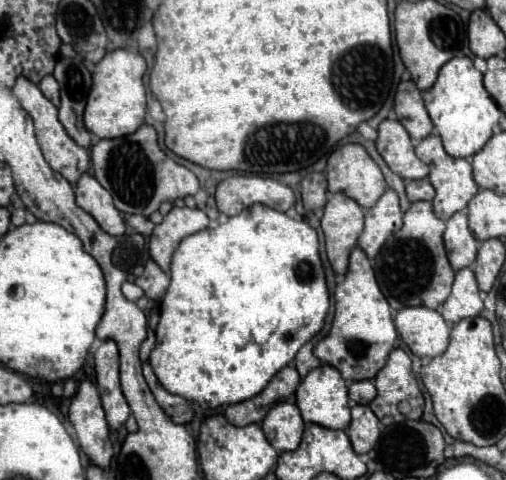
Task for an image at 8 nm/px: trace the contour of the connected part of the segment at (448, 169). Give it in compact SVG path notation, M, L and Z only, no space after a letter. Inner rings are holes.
M430 134L428 138L420 140L418 146L416 146L416 156L430 168L428 180L436 188L436 198L432 200L434 214L440 220L448 220L452 214L456 214L460 210L466 210L470 198L478 192L478 186L476 186L476 182L472 178L472 164L466 158L448 156L438 134Z

